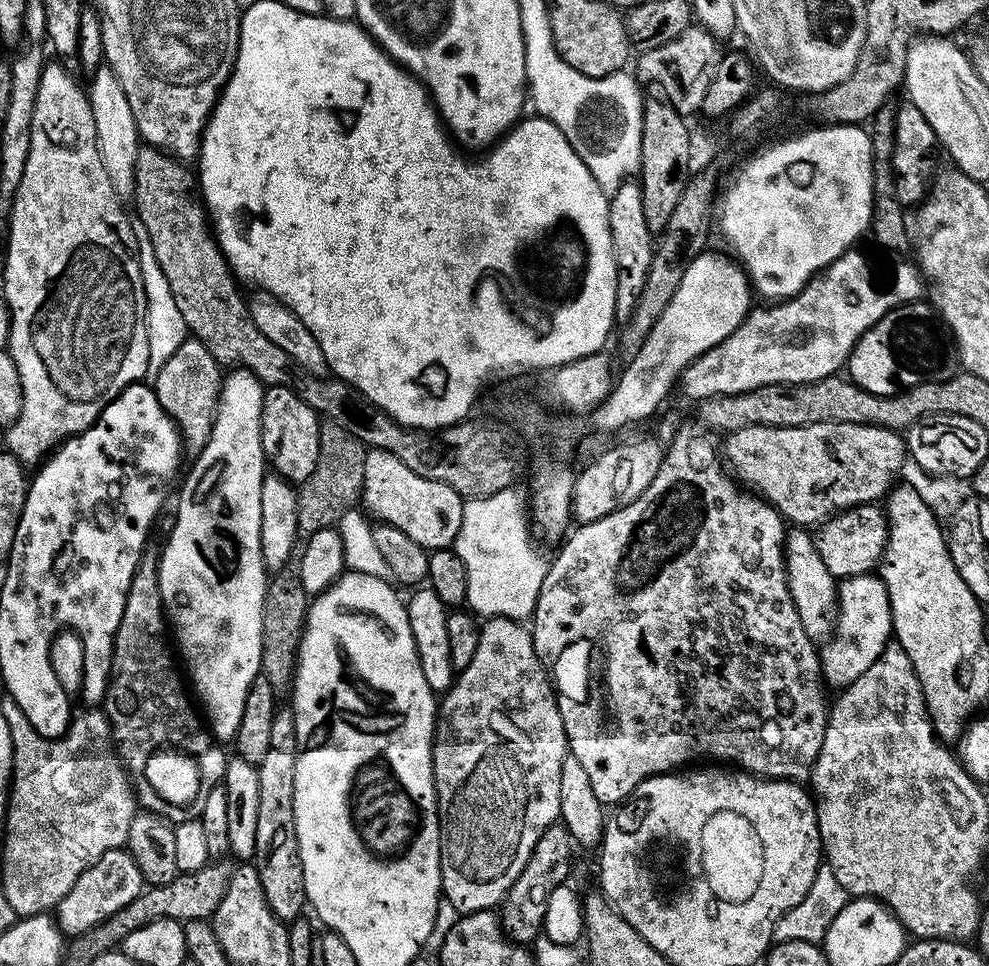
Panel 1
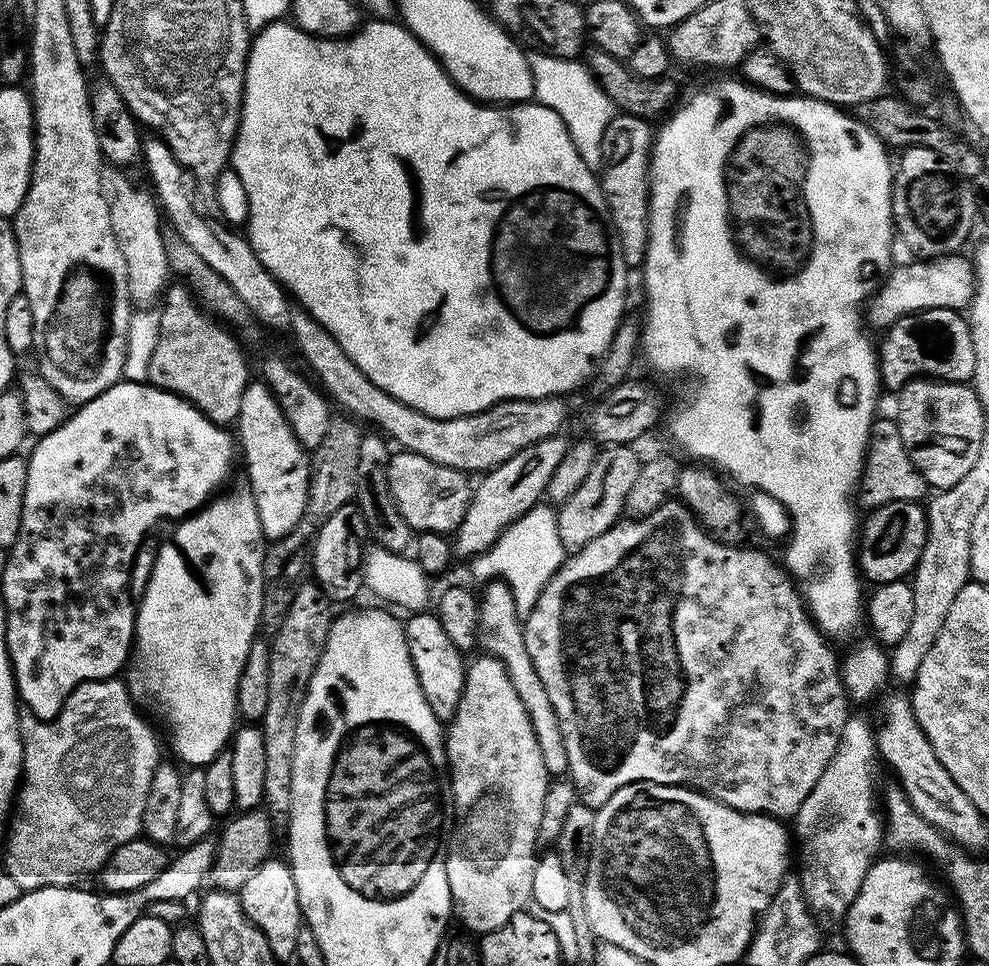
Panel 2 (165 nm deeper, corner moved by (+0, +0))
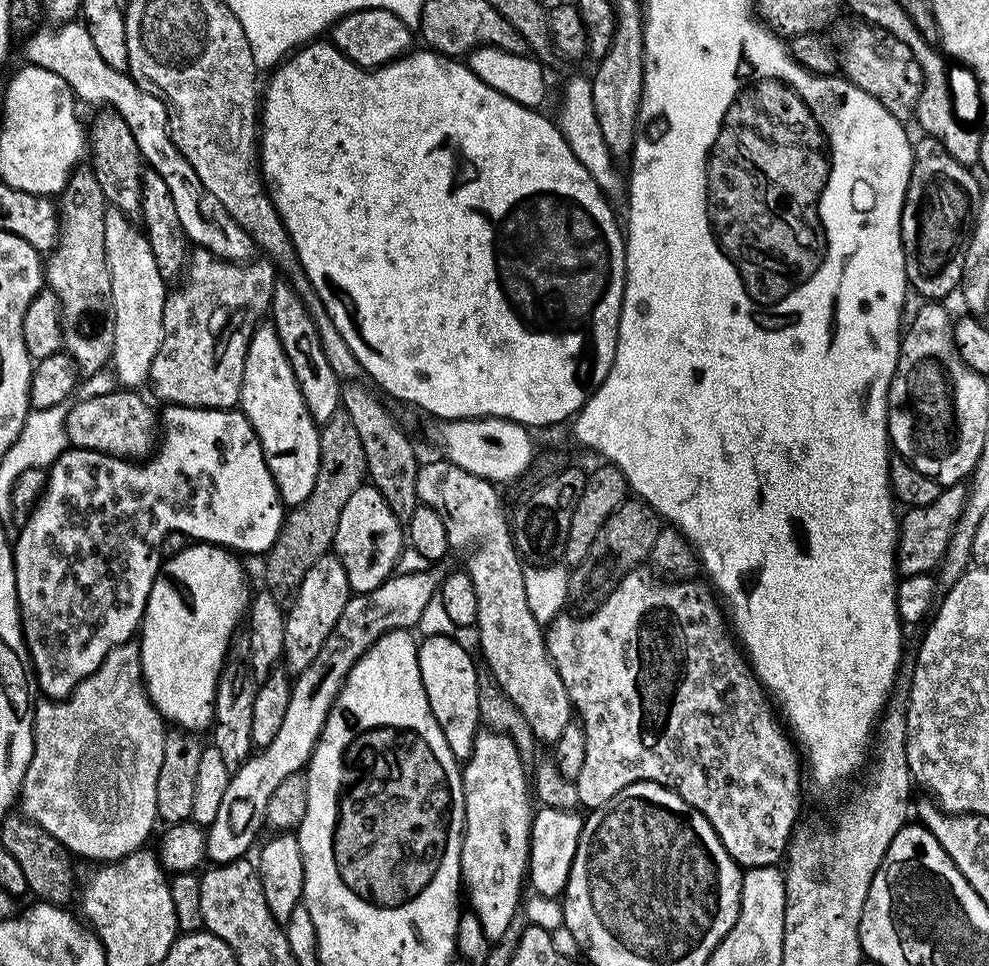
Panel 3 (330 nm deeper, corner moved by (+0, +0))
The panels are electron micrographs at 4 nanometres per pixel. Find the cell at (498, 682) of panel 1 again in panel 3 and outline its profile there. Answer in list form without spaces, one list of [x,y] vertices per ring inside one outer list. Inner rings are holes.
[[[481,730],[474,738],[474,750],[470,758],[463,761],[464,778],[464,841],[460,851],[460,879],[470,911],[478,914],[482,930],[490,941],[502,938],[506,926],[518,915],[522,904],[520,891],[526,888],[528,874],[528,847],[532,837],[534,796],[530,791],[530,776],[524,773],[525,757],[517,750],[508,736],[491,730]]]

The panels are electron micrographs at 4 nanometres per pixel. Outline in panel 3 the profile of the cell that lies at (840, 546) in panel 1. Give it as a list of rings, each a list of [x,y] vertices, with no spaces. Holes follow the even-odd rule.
[[[967,483],[949,484],[941,487],[940,497],[930,506],[908,508],[899,517],[898,535],[896,537],[896,567],[901,577],[932,574],[944,563],[944,555],[950,546],[954,526],[968,501]]]

